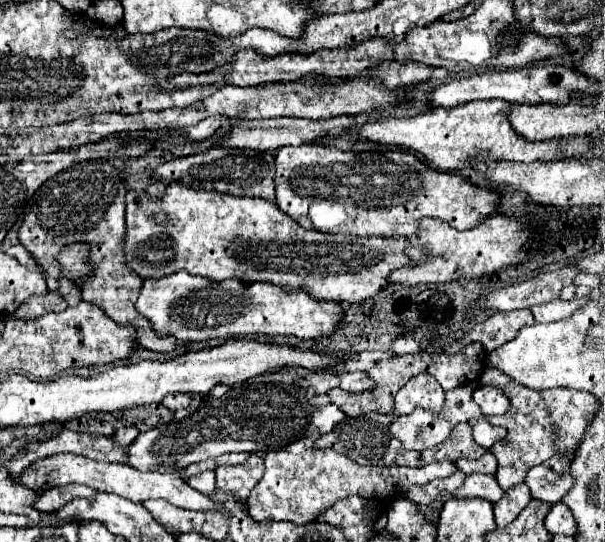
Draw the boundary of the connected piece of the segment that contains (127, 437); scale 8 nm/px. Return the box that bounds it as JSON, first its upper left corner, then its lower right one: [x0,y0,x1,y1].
[113,426,137,448]

